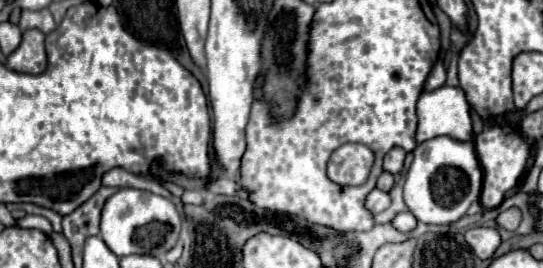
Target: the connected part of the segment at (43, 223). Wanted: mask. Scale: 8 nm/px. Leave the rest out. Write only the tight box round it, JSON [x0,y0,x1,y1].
[18,215,52,235]

